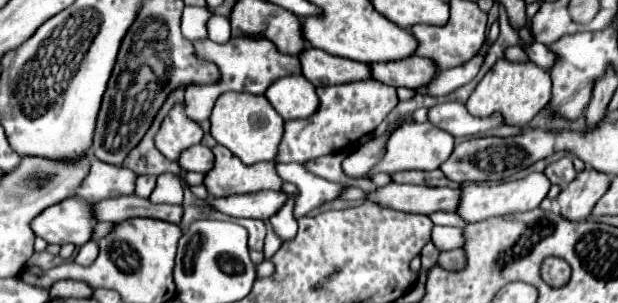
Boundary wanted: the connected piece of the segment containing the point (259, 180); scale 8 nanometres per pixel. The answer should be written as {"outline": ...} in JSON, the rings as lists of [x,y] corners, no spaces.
{"outline":[[[214,145],[214,167],[204,175],[204,187],[212,197],[244,195],[256,191],[282,191],[282,179],[276,175],[276,163],[244,165],[226,147]]]}

